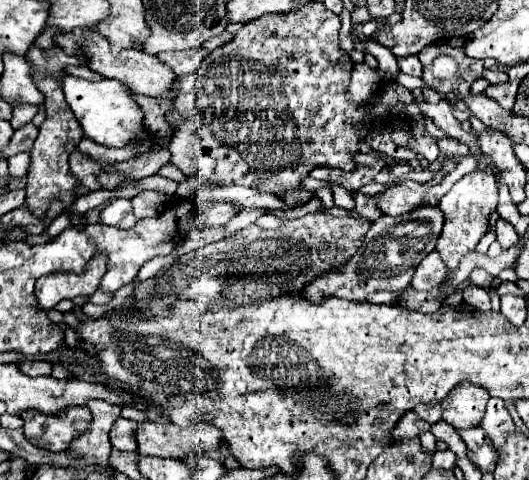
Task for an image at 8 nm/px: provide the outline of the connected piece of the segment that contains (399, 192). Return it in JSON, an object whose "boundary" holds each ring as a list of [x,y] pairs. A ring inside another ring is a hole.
{"boundary":[[[440,170],[426,184],[420,184],[420,182],[414,182],[414,180],[398,182],[386,194],[376,196],[376,204],[384,214],[396,214],[398,216],[398,214],[404,214],[404,212],[412,212],[412,210],[424,206],[422,198],[424,198],[426,188],[440,184],[446,176],[448,176],[448,172]]]}

